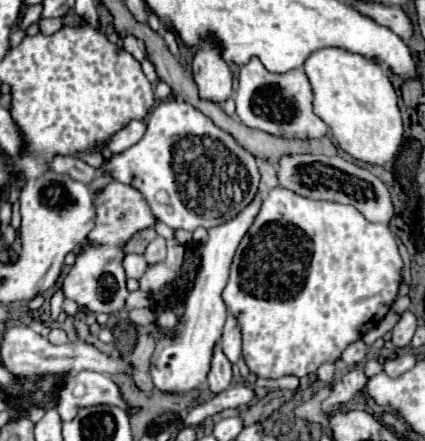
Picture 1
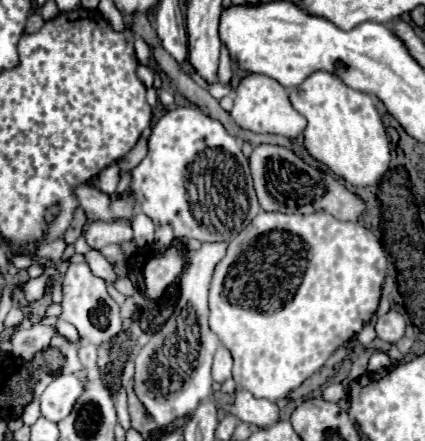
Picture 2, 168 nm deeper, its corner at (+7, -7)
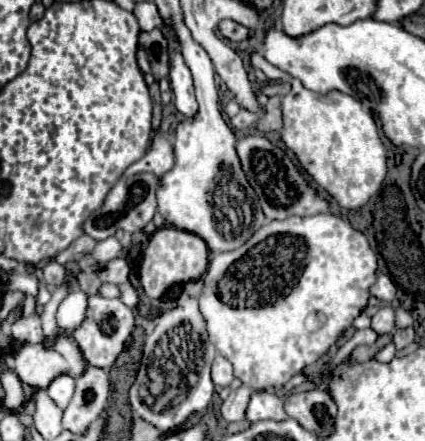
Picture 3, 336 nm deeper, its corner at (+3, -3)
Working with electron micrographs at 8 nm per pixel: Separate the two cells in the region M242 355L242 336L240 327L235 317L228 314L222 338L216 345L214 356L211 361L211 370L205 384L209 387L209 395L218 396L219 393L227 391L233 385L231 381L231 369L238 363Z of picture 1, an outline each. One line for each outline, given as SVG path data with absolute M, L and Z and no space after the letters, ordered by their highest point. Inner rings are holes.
M228 314L219 343L224 357L227 357L227 360L235 366L242 355L242 336L237 320L230 314Z
M220 343L216 345L214 356L211 361L211 370L207 376L205 384L206 389L209 387L209 395L218 396L219 393L227 391L233 385L231 381L231 369L234 371L234 365L224 357Z

